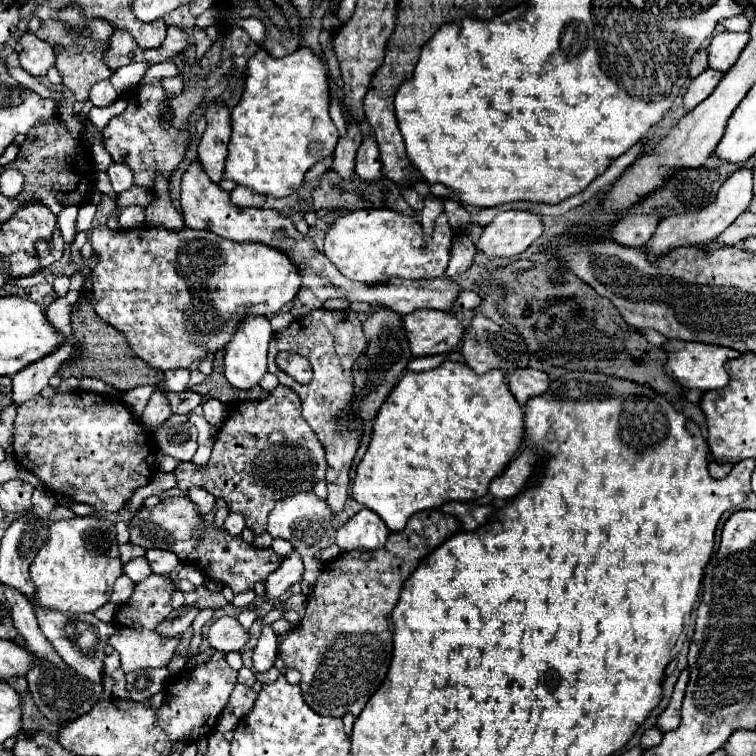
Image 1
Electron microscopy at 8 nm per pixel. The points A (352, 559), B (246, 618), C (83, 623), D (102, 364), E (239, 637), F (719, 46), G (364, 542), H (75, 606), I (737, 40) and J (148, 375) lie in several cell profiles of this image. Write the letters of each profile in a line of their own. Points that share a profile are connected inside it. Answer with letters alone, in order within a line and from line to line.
A
B
C
D J
E
F I
G
H

